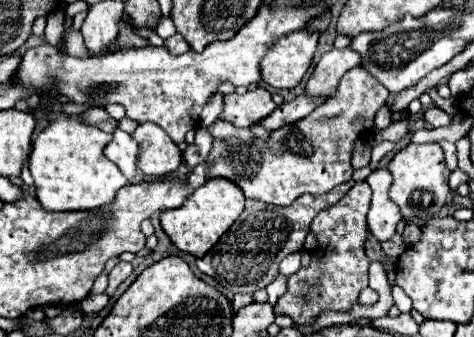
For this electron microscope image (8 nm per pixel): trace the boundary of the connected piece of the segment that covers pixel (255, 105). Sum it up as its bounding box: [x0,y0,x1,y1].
[221,88,277,128]

